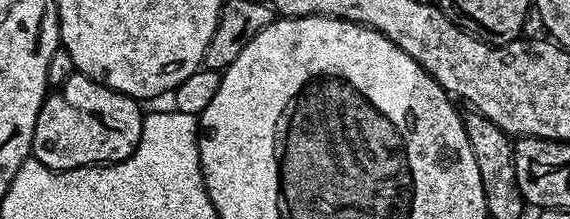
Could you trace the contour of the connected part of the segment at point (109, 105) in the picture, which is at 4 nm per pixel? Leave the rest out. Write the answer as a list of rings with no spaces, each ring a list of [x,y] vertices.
[[[81,74],[69,76],[65,82],[57,85],[47,95],[46,101],[42,104],[40,114],[36,118],[36,130],[32,134],[30,150],[33,159],[39,160],[44,166],[57,172],[69,168],[115,164],[118,160],[127,160],[140,142],[143,115],[143,105],[132,97],[125,96],[123,92],[112,90],[108,85],[100,84]]]

